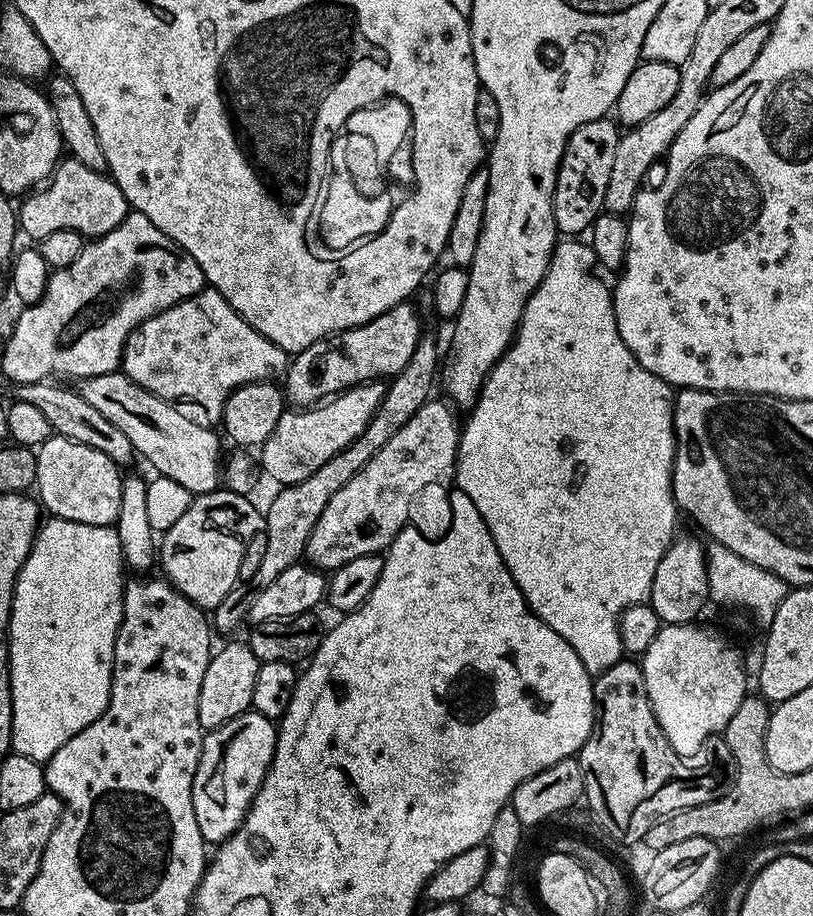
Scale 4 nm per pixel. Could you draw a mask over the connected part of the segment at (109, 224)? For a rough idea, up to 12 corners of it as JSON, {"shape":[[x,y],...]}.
{"shape":[[61,159],[20,202],[32,242],[105,236],[128,217],[111,176]]}

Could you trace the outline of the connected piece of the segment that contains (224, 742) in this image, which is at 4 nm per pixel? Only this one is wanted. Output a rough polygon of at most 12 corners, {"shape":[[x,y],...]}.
{"shape":[[249,710],[205,735],[192,797],[209,845],[244,820],[277,725]]}

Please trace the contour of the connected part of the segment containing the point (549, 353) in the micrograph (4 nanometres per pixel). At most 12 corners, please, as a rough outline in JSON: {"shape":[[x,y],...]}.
{"shape":[[564,238],[455,487],[595,678],[677,539],[674,389]]}

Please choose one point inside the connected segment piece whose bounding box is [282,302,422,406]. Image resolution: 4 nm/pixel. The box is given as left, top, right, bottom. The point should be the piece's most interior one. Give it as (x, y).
(378, 350)

